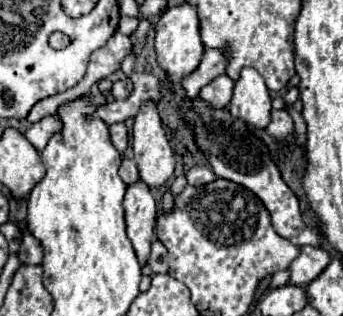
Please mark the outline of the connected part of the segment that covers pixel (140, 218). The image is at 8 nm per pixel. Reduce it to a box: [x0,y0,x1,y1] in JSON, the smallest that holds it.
[122,180,158,264]

